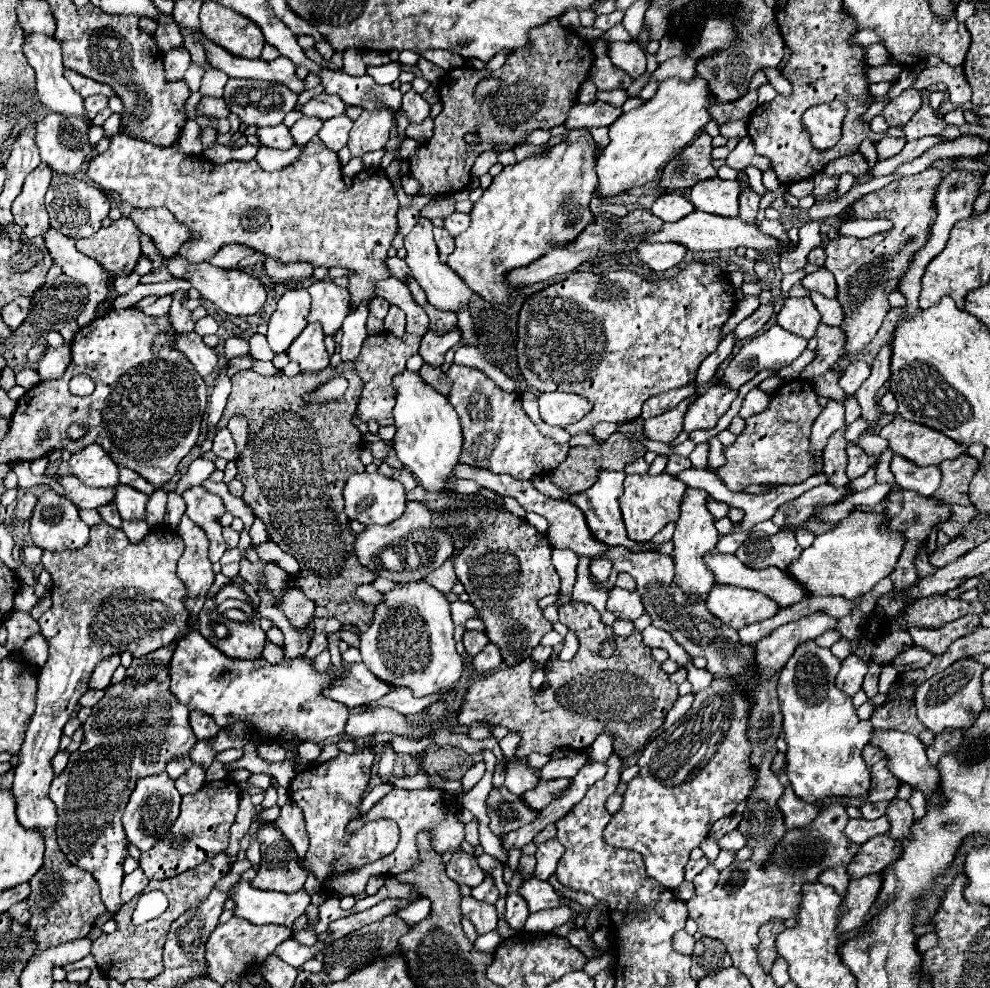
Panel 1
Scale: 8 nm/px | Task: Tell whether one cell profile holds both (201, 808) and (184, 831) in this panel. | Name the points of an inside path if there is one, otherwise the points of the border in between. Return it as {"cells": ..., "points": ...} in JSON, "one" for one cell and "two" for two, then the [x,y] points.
{"cells":"one","points":[[193,819]]}

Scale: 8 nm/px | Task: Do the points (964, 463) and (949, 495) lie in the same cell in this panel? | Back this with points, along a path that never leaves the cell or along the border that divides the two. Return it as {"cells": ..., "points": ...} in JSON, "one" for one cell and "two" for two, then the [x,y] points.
{"cells":"one","points":[[958,480]]}

